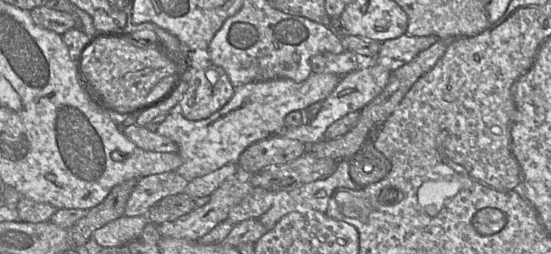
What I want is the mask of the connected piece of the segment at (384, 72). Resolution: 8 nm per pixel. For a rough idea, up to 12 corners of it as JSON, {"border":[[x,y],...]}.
{"border":[[375,61],[341,77],[309,124],[276,135],[311,145],[332,123],[360,112],[391,72]]}

